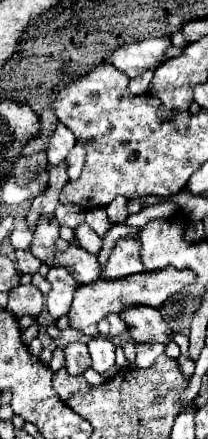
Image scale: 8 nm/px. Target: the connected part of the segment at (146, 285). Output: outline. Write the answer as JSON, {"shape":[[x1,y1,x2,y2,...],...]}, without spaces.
{"shape":[[164,268,156,272,144,272,144,274,132,274,124,280,96,280,92,284,82,284,76,290,72,310,70,310,70,322,74,328,84,330,90,324,98,324,106,314,110,312,122,312,130,306,152,306,160,308,168,296,176,294,184,284,192,282,192,272,176,272,176,268]]}

